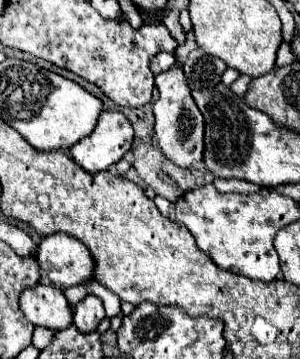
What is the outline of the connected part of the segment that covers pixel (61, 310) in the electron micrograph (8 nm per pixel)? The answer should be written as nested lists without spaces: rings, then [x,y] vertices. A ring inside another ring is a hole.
[[[37,285],[35,289],[27,289],[21,293],[19,305],[23,307],[25,317],[37,327],[61,331],[73,323],[71,307],[57,287]]]

